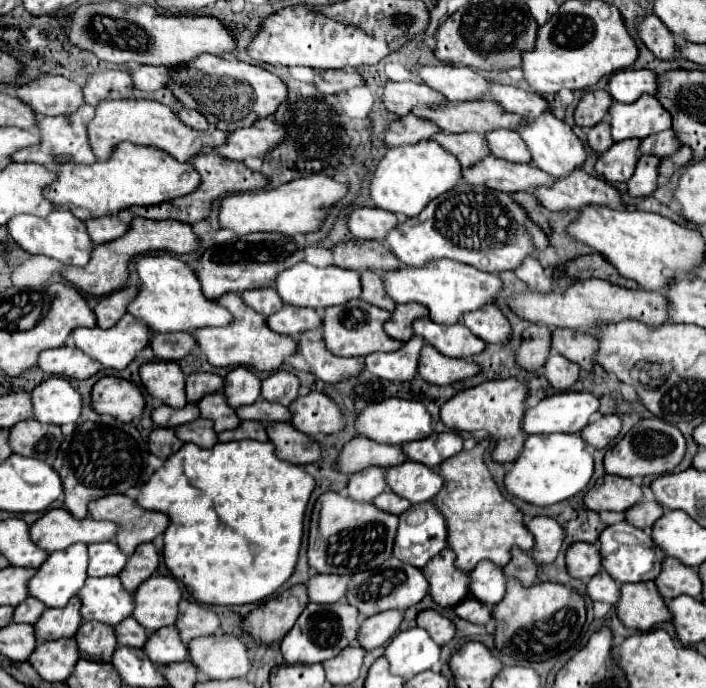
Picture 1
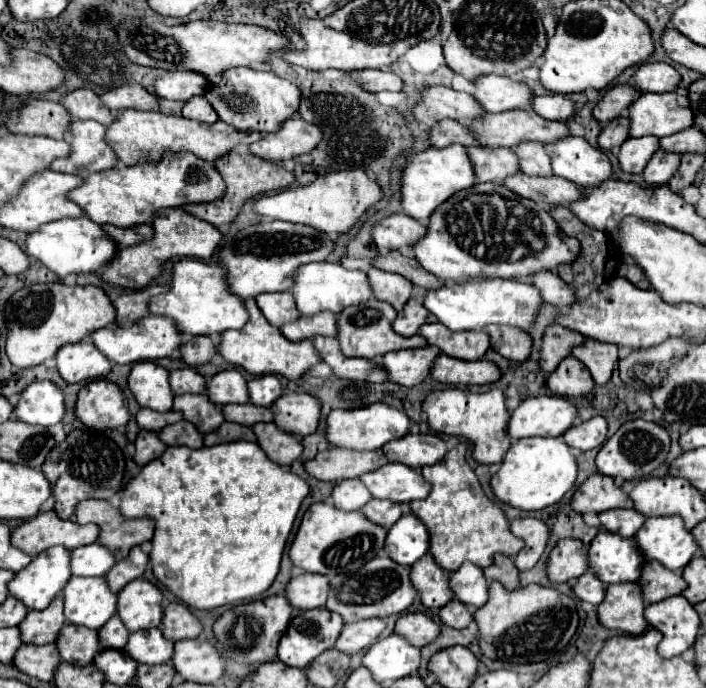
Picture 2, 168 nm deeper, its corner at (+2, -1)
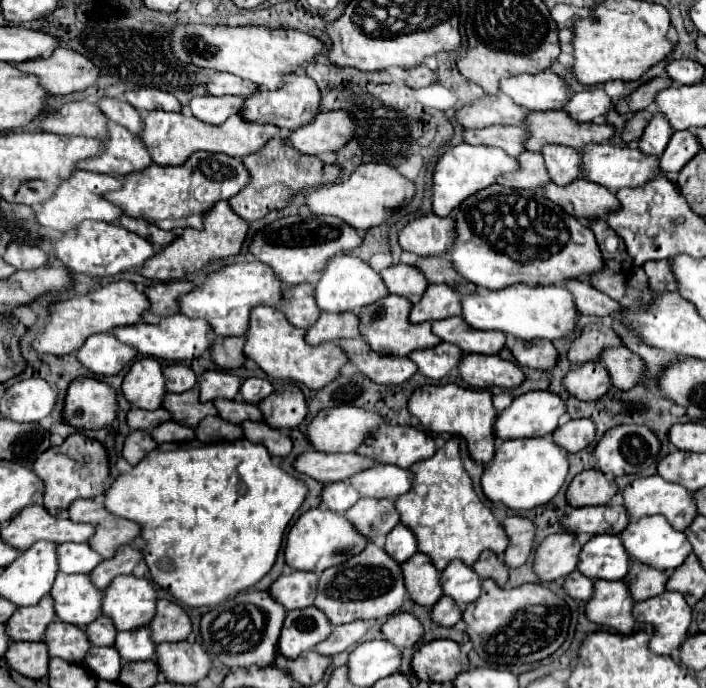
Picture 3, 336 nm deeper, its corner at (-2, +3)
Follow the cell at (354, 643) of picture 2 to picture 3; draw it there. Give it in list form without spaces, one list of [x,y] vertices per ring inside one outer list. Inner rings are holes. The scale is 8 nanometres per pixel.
[[[355,620],[351,624],[335,626],[331,638],[319,642],[319,646],[315,650],[323,656],[335,656],[335,654],[345,652],[351,646],[359,644],[361,638],[367,634],[367,630],[369,630],[369,622],[365,622],[365,620]]]

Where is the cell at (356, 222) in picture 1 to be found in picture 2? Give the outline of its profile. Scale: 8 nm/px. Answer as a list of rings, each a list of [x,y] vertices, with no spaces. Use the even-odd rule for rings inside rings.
[[[405,214],[387,216],[373,228],[373,240],[381,254],[391,250],[409,250],[419,242],[419,238],[423,238],[423,234],[427,234],[427,226]]]

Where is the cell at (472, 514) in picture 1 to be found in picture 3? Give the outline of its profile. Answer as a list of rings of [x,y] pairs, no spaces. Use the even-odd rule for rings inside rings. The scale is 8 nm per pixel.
[[[451,438],[435,456],[421,460],[409,468],[415,474],[415,486],[403,498],[397,498],[395,506],[401,514],[401,522],[407,522],[415,534],[419,534],[419,552],[431,556],[439,570],[455,558],[473,566],[483,550],[503,554],[509,546],[509,538],[501,522],[493,516],[473,490],[473,482],[463,468],[459,456],[459,438]]]

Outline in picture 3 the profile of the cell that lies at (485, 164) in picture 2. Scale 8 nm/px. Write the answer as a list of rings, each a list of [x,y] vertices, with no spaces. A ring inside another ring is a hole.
[[[523,152],[517,156],[519,162],[519,170],[515,172],[507,172],[501,174],[497,178],[499,184],[503,186],[511,186],[511,188],[543,188],[549,180],[547,170],[545,170],[545,162],[543,156],[539,152]]]

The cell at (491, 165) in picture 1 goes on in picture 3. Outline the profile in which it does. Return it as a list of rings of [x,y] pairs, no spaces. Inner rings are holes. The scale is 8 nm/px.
[[[577,178],[567,186],[557,186],[551,182],[543,190],[545,198],[575,218],[603,218],[603,214],[615,206],[615,196],[607,188],[585,178]]]

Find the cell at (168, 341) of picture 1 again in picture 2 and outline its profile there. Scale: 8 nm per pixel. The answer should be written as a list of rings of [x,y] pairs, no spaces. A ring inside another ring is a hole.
[[[193,336],[189,338],[189,342],[181,346],[181,352],[183,352],[183,360],[195,368],[211,362],[213,356],[217,354],[217,346],[209,336]]]

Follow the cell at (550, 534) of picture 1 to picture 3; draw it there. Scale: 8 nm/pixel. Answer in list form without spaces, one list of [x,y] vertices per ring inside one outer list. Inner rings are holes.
[[[511,516],[503,520],[503,528],[509,536],[509,548],[505,550],[505,564],[509,568],[523,566],[527,558],[531,556],[533,548],[533,538],[535,538],[535,524],[529,518],[521,516]]]

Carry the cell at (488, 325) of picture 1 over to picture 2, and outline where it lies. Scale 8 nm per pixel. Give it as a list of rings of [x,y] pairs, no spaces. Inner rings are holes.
[[[499,324],[487,326],[487,332],[491,336],[491,348],[501,356],[513,362],[525,362],[531,358],[533,340],[527,332],[511,326],[499,326]]]

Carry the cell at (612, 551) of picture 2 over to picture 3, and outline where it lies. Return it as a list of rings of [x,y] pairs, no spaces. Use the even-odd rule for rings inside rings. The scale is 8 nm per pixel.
[[[597,534],[581,550],[579,570],[589,578],[615,580],[629,572],[631,556],[615,534]]]

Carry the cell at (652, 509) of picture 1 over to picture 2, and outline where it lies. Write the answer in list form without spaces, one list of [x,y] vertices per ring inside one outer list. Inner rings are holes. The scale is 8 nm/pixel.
[[[607,510],[599,514],[601,528],[623,538],[633,538],[635,532],[643,526],[645,518],[637,510]]]

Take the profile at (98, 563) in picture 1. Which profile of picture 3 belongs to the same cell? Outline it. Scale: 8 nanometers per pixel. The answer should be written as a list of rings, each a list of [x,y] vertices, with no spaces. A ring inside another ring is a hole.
[[[61,544],[57,548],[59,570],[65,574],[89,574],[103,558],[89,544]]]

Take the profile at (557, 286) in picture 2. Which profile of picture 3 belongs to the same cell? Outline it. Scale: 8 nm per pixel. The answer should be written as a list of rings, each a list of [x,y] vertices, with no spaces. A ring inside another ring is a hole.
[[[567,280],[565,282],[567,290],[573,294],[575,300],[575,308],[581,314],[595,314],[595,316],[615,316],[619,314],[619,302],[607,298],[605,294],[599,294],[599,290],[595,290],[589,282],[583,280]]]

